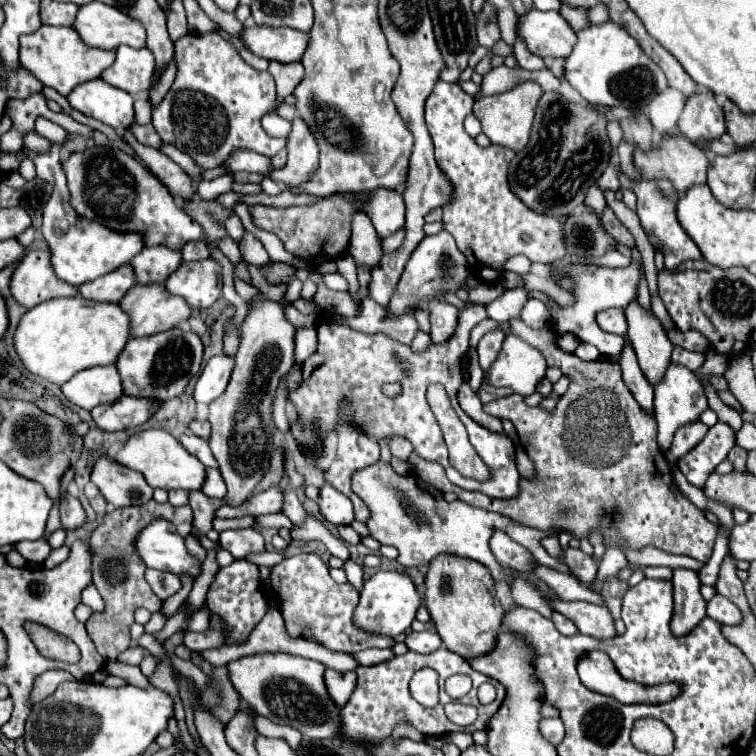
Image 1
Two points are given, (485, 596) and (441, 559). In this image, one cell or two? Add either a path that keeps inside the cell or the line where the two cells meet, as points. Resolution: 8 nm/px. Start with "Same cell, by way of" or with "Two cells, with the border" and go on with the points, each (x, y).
Same cell, by way of (468, 585)

